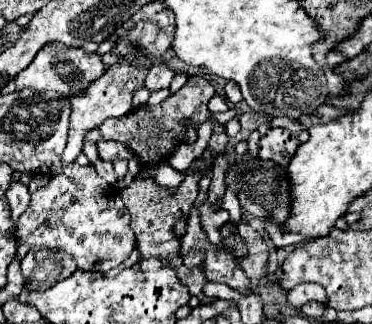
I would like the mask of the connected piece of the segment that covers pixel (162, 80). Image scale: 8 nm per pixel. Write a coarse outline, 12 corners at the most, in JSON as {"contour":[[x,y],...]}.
{"contour":[[156,62],[146,76],[146,88],[160,90],[172,82],[168,62]]}

